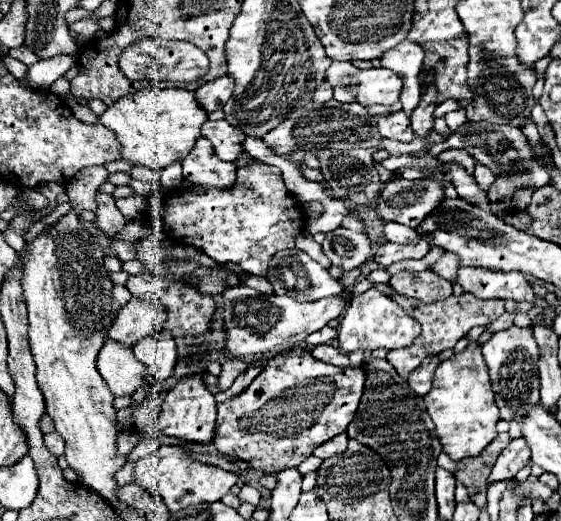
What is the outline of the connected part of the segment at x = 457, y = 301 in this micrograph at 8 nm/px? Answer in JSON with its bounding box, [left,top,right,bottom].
[387,287,505,379]

